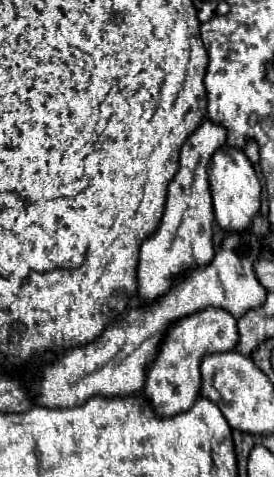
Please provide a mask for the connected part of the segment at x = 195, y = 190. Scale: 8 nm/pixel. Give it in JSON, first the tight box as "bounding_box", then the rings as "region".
{"bounding_box":[138,119,228,303],"region":[[[204,119],[182,145],[180,171],[168,185],[168,199],[162,223],[156,229],[156,233],[150,239],[146,239],[140,247],[138,299],[142,303],[148,303],[164,295],[172,287],[174,277],[178,277],[182,271],[196,265],[206,265],[214,257],[214,245],[212,245],[214,211],[206,179],[206,165],[210,161],[210,155],[218,151],[218,147],[226,145],[226,137],[228,133],[222,125]]]}

